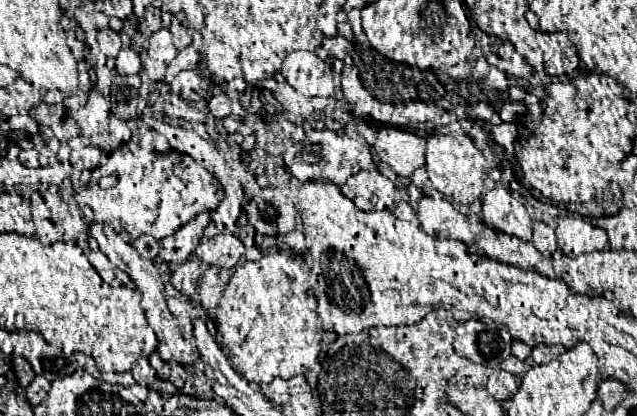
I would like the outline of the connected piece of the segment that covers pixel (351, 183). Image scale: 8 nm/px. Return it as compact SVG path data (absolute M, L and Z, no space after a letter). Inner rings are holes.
M376 170L356 172L340 188L346 198L350 198L360 210L382 210L392 208L394 182Z

